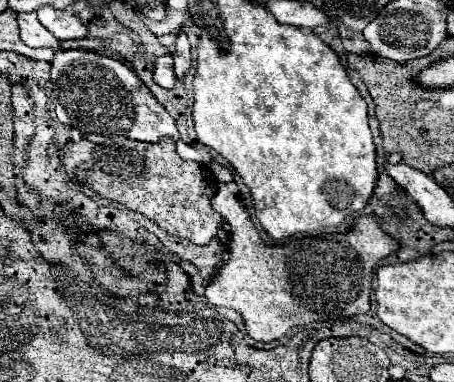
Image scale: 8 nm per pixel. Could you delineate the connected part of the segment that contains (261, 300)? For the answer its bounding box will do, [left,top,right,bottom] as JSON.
[206,184,398,342]

